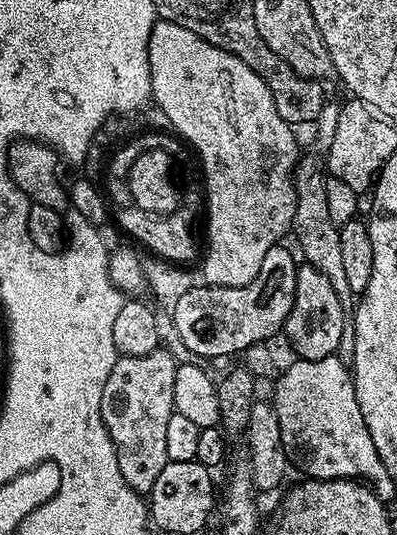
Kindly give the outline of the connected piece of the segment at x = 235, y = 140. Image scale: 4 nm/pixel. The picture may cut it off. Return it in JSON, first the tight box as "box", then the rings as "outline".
{"box":[149,21,299,287],"outline":[[[158,21],[153,24],[149,35],[149,68],[151,69],[152,102],[161,106],[163,114],[169,118],[169,123],[197,150],[201,158],[201,167],[205,170],[205,207],[209,210],[209,252],[205,255],[206,284],[216,287],[243,287],[251,282],[260,266],[263,264],[267,251],[282,242],[284,235],[290,230],[295,205],[297,204],[297,189],[294,183],[295,168],[299,162],[297,155],[297,139],[293,136],[294,128],[283,117],[279,117],[279,109],[275,109],[275,101],[271,97],[271,89],[249,66],[230,51],[211,45],[206,39],[200,39],[191,29],[183,29],[183,25]]]}

